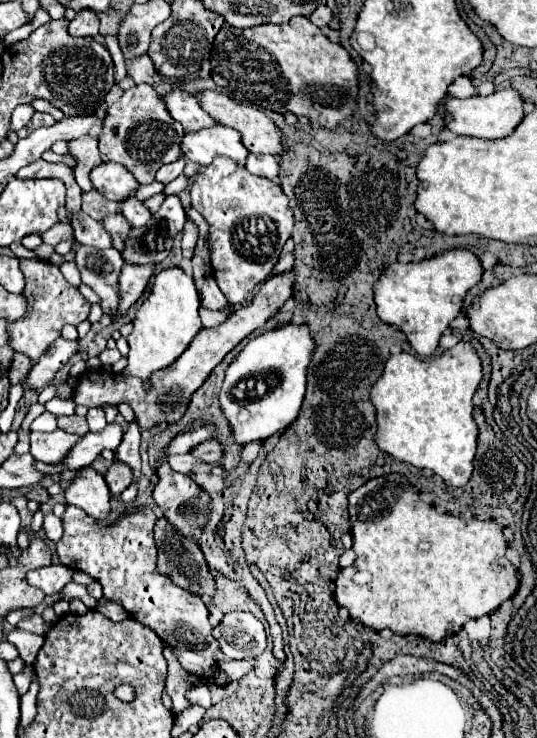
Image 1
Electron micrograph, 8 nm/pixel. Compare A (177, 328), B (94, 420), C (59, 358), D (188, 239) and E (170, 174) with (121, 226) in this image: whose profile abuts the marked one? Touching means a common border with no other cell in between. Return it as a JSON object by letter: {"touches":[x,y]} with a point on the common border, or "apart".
{"A":"apart","B":"apart","C":"apart","D":"apart","E":"apart"}

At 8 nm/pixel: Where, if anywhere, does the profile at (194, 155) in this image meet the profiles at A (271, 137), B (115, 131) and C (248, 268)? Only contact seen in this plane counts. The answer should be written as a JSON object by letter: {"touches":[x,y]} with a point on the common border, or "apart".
{"A":{"touches":[239,134]},"B":{"touches":[179,143]},"C":{"touches":[225,156]}}

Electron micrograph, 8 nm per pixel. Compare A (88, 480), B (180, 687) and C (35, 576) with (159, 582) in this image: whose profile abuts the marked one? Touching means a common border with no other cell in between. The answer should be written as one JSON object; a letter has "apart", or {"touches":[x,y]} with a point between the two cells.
{"A":{"touches":[86,512]},"B":{"touches":[177,659]},"C":{"touches":[66,566]}}

